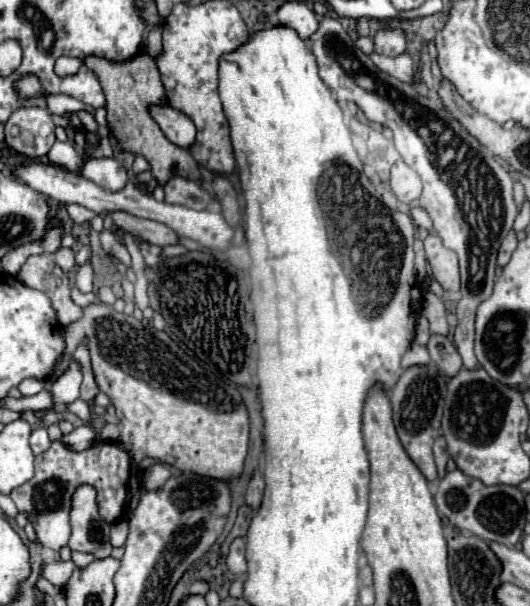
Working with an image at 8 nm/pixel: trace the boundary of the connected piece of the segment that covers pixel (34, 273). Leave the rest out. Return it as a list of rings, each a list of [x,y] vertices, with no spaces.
[[[50,254],[30,256],[16,278],[26,286],[42,290],[50,296],[54,310],[58,314],[58,322],[72,324],[84,316],[84,308],[74,304],[70,298],[72,284],[68,274],[62,272],[62,268],[54,262]]]

